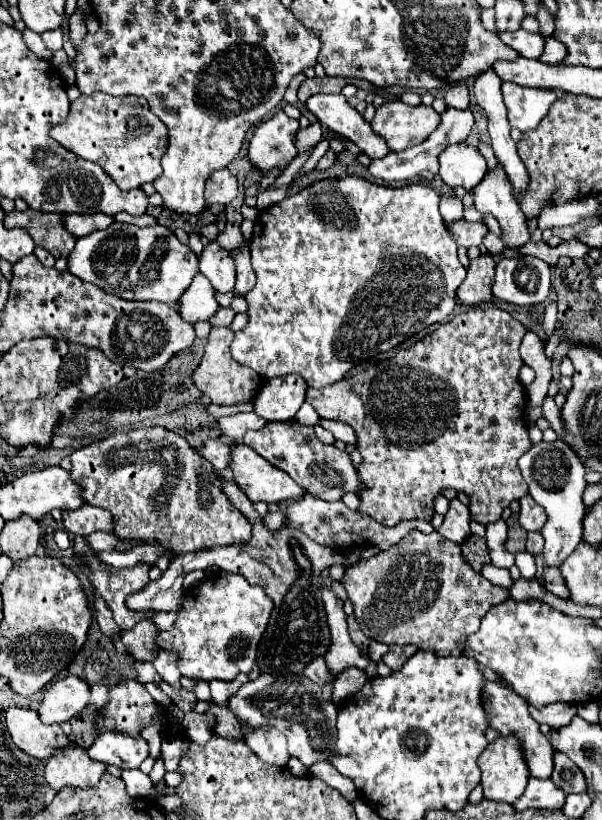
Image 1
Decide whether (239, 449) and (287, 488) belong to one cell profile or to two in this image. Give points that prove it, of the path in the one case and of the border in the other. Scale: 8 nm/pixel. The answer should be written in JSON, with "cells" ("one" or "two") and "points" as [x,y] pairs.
{"cells":"one","points":[[245,466]]}

